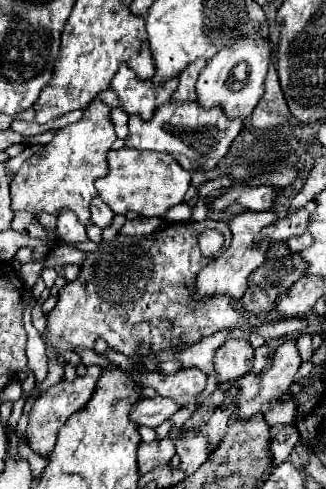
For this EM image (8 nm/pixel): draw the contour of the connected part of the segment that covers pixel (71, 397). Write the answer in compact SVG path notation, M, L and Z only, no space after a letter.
M89 365L85 375L77 375L75 381L61 381L57 383L57 389L47 389L43 391L35 403L33 403L33 409L31 409L31 419L29 419L29 427L27 427L27 437L31 441L31 449L39 455L45 455L45 453L51 453L53 447L55 447L55 441L57 441L57 431L59 427L73 415L77 413L79 409L85 407L85 403L91 399L93 391L95 391L95 383L101 375L101 369L97 365Z

